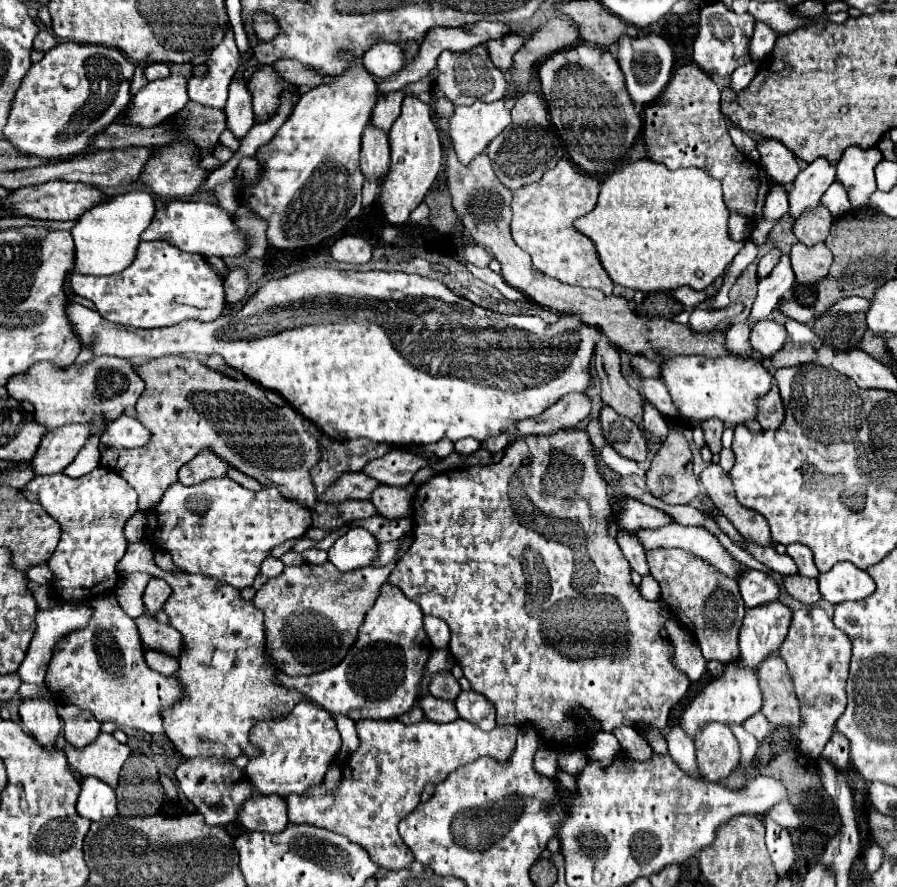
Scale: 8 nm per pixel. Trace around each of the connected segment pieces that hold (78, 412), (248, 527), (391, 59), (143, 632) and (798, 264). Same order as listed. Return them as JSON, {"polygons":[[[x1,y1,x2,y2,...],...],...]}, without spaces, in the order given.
{"polygons":[[[97,356,91,362,71,364,71,368,55,368,55,364,33,364,23,376,13,376,7,390,15,400,27,400,35,408,35,422,47,430,67,424,89,424,91,436,103,432,111,420,117,420,127,408,137,404,143,392,143,380,133,366,115,356]],[[223,476,215,480,205,480,203,484,183,486,179,482,171,484,163,494,157,508,147,512,147,538,161,550,173,556,173,562,191,574,207,574,219,582,227,582,237,590,243,590,253,584,261,562,267,558,267,552,281,542,299,538,311,526,311,512,301,504,295,504,281,496,275,486,267,486,259,492,251,492,237,484,235,480]],[[379,42,363,54,361,62,375,78,387,78,403,68,403,52,397,44]],[[141,616,135,620,139,628,139,636,145,648,153,648,159,652,165,652,169,656,181,654,181,634,171,624,161,624,157,620,147,620,147,616]],[[797,242,791,248,789,256,791,256,793,272,795,272,795,278,799,284,815,284,817,280,825,278,831,268,831,262,833,262,833,254,825,246,825,242,819,242,811,248]]]}

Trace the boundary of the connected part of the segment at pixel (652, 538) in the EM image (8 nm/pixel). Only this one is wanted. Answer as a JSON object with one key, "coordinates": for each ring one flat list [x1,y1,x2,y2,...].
{"coordinates":[[677,522,665,524,663,528,639,528,631,530,631,534,641,542,645,550,655,548,683,548,687,552,693,552,695,556,701,556,703,560,711,562,715,568,719,568,729,578,739,576,739,566,731,556,727,556,723,544,705,528,699,526,681,526]]}

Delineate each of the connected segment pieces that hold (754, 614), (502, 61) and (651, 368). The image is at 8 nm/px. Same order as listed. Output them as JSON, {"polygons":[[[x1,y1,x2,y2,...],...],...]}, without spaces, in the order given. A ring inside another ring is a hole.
{"polygons":[[[781,602,749,608,739,632,739,660,749,668,761,664,783,644,791,624,791,610]],[[509,34,509,36,501,38,501,40,487,42,487,50,489,50,491,62,499,70,507,72,511,68,511,64,513,64,513,56,519,52,519,48,523,46,523,42,525,40,521,36,517,36,517,34]],[[635,354,635,356,631,358,633,370,639,372,641,376,645,376,645,378,659,378,659,376,661,376,661,368,659,368,661,362,663,362,661,356,657,356,655,360,649,360,649,358,645,358,645,356]]]}

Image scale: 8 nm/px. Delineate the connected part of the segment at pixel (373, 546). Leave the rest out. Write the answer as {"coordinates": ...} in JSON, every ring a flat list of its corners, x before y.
{"coordinates":[[353,526,349,528,329,550,329,562,341,570,341,572,349,572,349,570,357,570,357,568,363,568,363,566,369,566,371,564,371,558,377,554,377,540,361,526]]}

